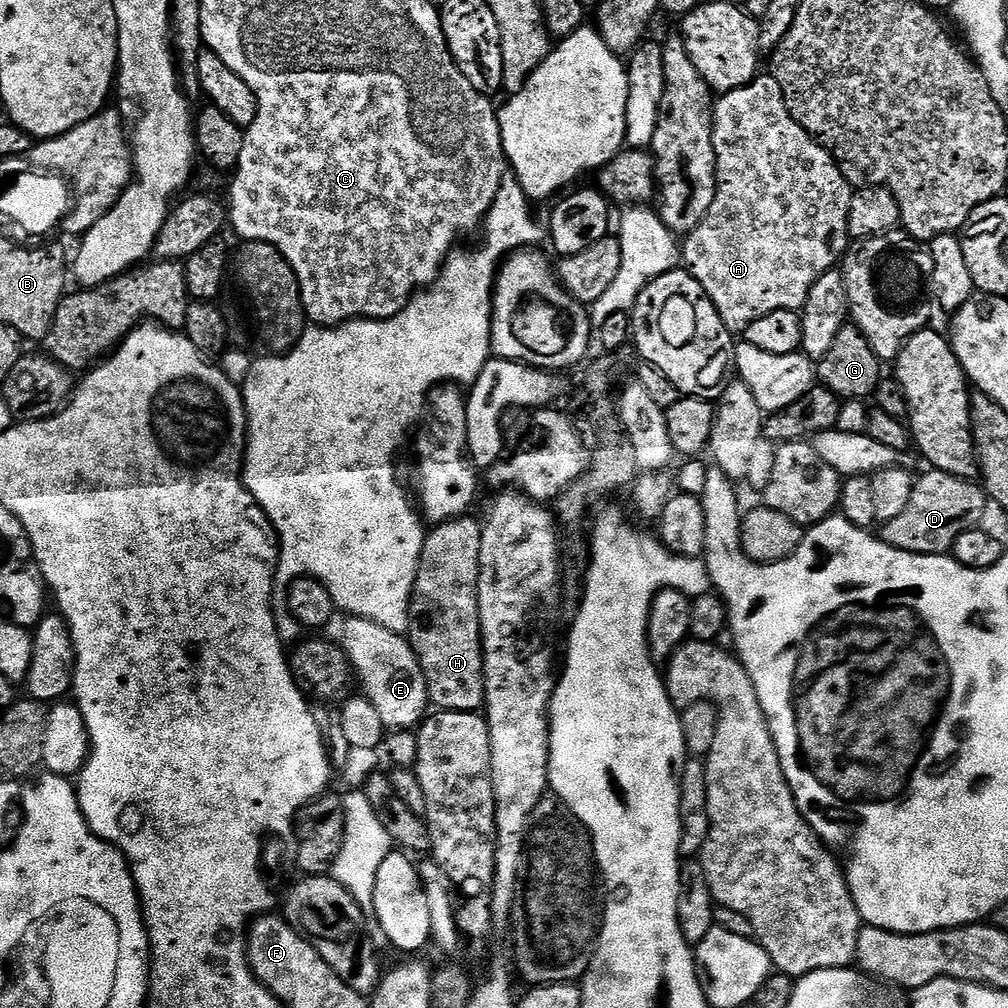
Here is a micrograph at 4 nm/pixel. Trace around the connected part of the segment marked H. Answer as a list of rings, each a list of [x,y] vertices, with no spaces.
[[[472,514],[437,524],[425,535],[406,639],[422,666],[429,701],[440,710],[479,713],[484,706],[484,639],[478,606],[481,558],[482,524]]]

